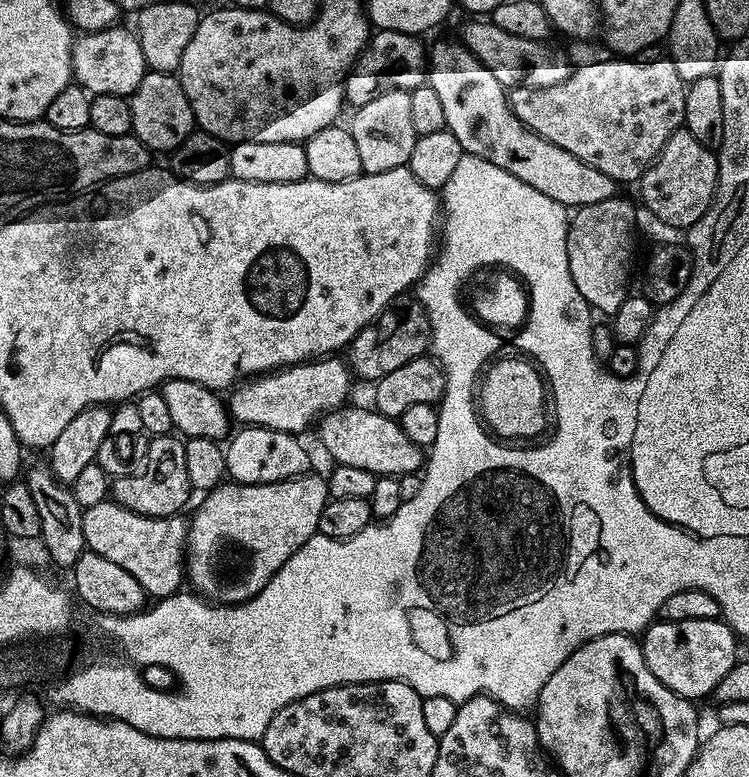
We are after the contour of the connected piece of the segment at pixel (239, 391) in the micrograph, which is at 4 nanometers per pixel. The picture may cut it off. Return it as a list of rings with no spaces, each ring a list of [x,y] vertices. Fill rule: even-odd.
[[[316,358],[311,362],[294,364],[275,372],[261,374],[231,389],[226,407],[233,421],[240,426],[273,428],[293,434],[304,434],[327,412],[349,403],[348,391],[352,388],[353,373],[340,358]]]

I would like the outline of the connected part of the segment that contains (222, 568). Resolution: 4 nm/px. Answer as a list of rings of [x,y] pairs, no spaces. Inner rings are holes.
[[[305,474],[295,476],[289,480],[279,480],[273,484],[238,484],[235,482],[225,482],[219,488],[212,489],[203,497],[204,500],[200,504],[200,509],[193,516],[190,516],[188,525],[188,546],[186,549],[186,580],[199,595],[207,598],[209,601],[217,604],[244,604],[250,598],[254,598],[266,586],[266,582],[270,582],[270,578],[274,578],[274,574],[278,574],[278,570],[282,570],[285,562],[298,551],[307,540],[318,532],[318,518],[322,518],[322,510],[328,505],[330,499],[328,494],[328,482],[323,475],[312,476],[313,474]]]

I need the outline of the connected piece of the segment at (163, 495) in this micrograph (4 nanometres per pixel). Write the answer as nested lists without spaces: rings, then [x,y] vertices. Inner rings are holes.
[[[175,435],[153,436],[147,441],[148,453],[144,456],[141,472],[125,471],[110,484],[110,496],[117,504],[143,516],[174,516],[183,513],[190,489],[186,478],[186,450],[184,440]]]

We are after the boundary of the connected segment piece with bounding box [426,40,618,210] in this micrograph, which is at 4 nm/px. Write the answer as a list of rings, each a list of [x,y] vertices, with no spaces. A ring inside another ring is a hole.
[[[440,40],[436,45],[431,45],[428,52],[428,75],[426,82],[432,87],[433,90],[438,93],[438,98],[442,102],[442,107],[446,114],[446,131],[450,134],[454,134],[454,138],[458,138],[458,142],[462,146],[462,150],[469,156],[477,156],[478,158],[486,158],[486,162],[494,162],[494,166],[502,166],[502,170],[506,170],[506,174],[514,174],[514,178],[522,178],[522,182],[526,182],[526,186],[533,193],[536,191],[537,197],[543,198],[545,201],[553,204],[563,204],[565,208],[569,210],[575,210],[586,206],[587,204],[593,204],[594,202],[606,202],[613,199],[617,194],[616,188],[618,188],[617,181],[610,178],[610,174],[602,174],[602,170],[594,170],[594,166],[590,166],[586,162],[582,162],[582,158],[578,158],[570,150],[562,150],[562,146],[554,146],[554,142],[550,142],[546,138],[542,138],[534,130],[530,130],[517,118],[514,114],[511,106],[508,104],[508,92],[502,86],[502,82],[498,82],[498,78],[494,78],[494,74],[489,68],[481,62],[477,56],[472,53],[469,48],[465,48],[463,43],[457,42],[456,44],[452,40]]]

